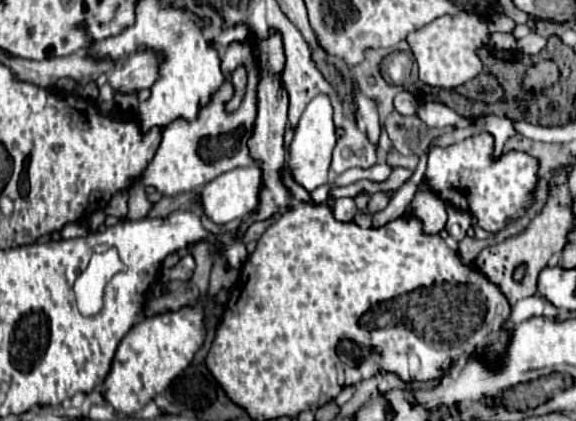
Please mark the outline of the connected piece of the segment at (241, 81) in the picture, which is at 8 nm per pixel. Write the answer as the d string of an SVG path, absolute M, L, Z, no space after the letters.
M237 67L233 73L231 73L231 85L233 85L233 97L227 101L225 109L231 113L239 107L239 103L243 101L243 95L245 95L245 87L247 87L247 69L245 67Z

